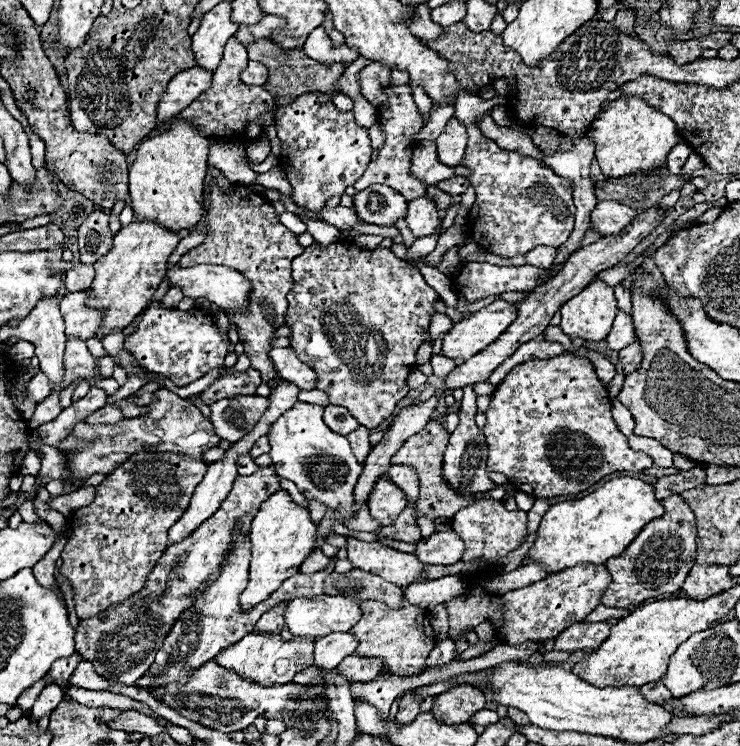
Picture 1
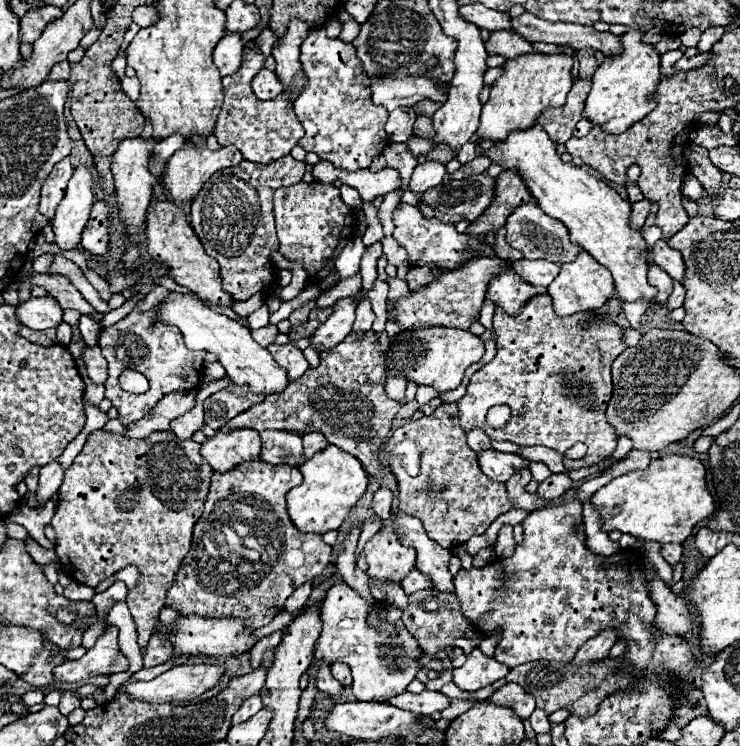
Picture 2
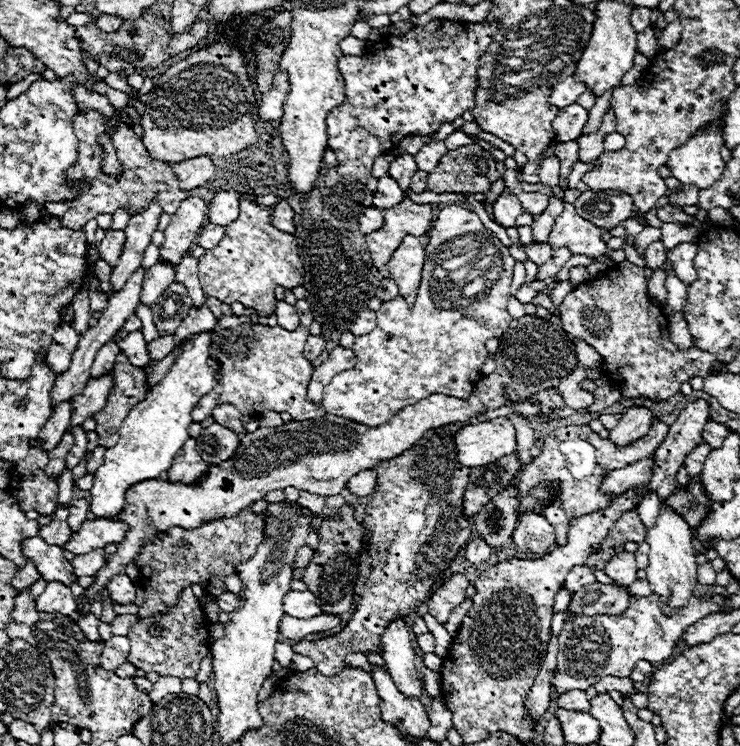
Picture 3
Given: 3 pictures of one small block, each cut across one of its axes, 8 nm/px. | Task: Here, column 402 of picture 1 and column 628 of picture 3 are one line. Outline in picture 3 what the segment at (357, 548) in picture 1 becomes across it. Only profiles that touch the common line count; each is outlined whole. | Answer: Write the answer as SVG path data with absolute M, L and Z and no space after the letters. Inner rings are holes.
M632 552L614 554L614 556L608 560L604 572L606 572L612 580L616 580L618 584L630 586L630 584L636 580L636 572L638 572L634 554L632 554Z

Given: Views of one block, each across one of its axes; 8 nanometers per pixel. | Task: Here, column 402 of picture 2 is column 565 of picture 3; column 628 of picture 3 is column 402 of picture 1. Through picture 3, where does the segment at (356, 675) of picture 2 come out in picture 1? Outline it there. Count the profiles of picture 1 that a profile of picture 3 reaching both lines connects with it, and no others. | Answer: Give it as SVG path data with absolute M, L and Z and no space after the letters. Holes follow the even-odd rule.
M366 600L362 602L362 612L362 620L350 630L350 634L360 638L360 646L356 648L354 656L382 658L386 660L386 670L398 676L416 674L436 642L436 636L430 628L428 610L414 606L408 600L404 600L404 606L400 608L390 608L378 600ZM428 642L432 642L432 648L428 648Z

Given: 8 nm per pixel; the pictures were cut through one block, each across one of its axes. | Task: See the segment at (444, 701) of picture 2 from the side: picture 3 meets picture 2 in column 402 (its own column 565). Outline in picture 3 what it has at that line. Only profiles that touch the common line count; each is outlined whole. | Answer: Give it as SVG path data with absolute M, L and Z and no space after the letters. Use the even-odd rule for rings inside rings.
M570 690L556 698L558 708L580 708L580 712L590 712L590 702L582 690Z

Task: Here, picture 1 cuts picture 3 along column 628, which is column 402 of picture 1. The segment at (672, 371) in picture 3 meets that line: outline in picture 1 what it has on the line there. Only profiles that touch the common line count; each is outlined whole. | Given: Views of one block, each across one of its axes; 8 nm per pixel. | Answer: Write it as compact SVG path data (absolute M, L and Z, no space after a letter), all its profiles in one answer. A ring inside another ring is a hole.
M314 242L312 246L304 248L304 252L300 256L296 256L292 260L292 278L294 278L294 286L290 290L290 294L286 296L288 298L288 312L286 312L286 324L288 328L292 330L292 348L298 352L298 358L302 362L306 362L310 368L314 368L314 372L318 374L318 384L316 388L318 390L324 390L328 392L330 396L330 404L336 404L336 406L344 406L362 426L366 428L376 428L380 426L388 416L392 416L396 404L408 394L408 384L406 384L406 378L408 374L414 370L414 368L408 368L408 366L416 366L416 350L418 346L428 338L428 320L430 316L434 314L434 302L438 300L438 294L424 282L422 274L418 272L418 268L414 268L410 262L402 262L398 260L388 248L374 248L374 250L364 250L364 248L358 248L356 244L348 244L348 242L336 242L336 244L330 244L326 248L322 248L318 242Z

